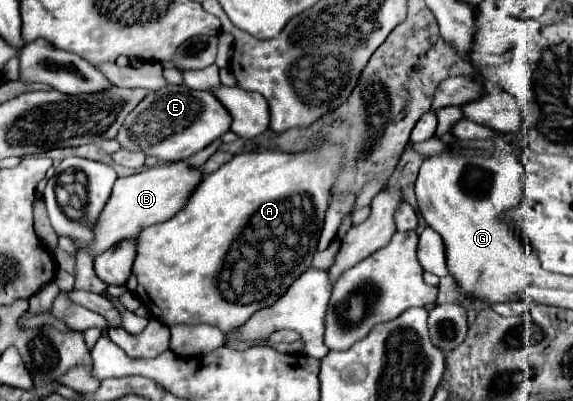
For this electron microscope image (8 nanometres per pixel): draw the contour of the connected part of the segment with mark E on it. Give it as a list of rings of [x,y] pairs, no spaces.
[[[164,86],[150,92],[124,120],[116,140],[124,150],[140,150],[146,156],[156,156],[162,162],[188,160],[192,154],[206,148],[210,142],[230,130],[230,114],[218,104],[212,92],[188,90],[186,86]]]

